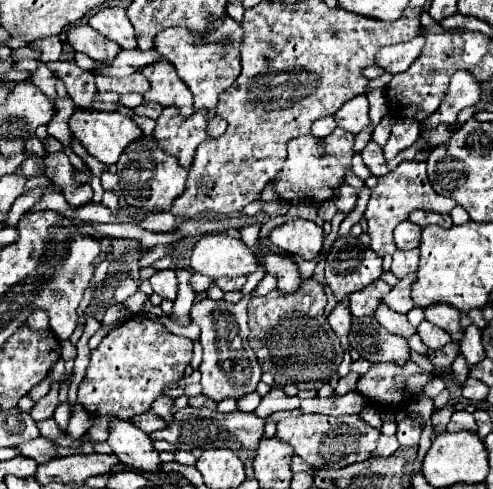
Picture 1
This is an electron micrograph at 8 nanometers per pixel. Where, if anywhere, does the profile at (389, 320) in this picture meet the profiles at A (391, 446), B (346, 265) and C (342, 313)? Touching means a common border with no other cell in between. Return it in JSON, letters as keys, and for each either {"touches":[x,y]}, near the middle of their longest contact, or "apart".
{"A":"apart","B":"apart","C":"apart"}

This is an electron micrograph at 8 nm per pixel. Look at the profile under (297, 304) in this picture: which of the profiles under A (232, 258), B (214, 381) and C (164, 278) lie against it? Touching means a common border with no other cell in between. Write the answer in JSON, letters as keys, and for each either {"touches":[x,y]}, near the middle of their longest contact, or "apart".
{"A":"apart","B":{"touches":[249,328]},"C":"apart"}

